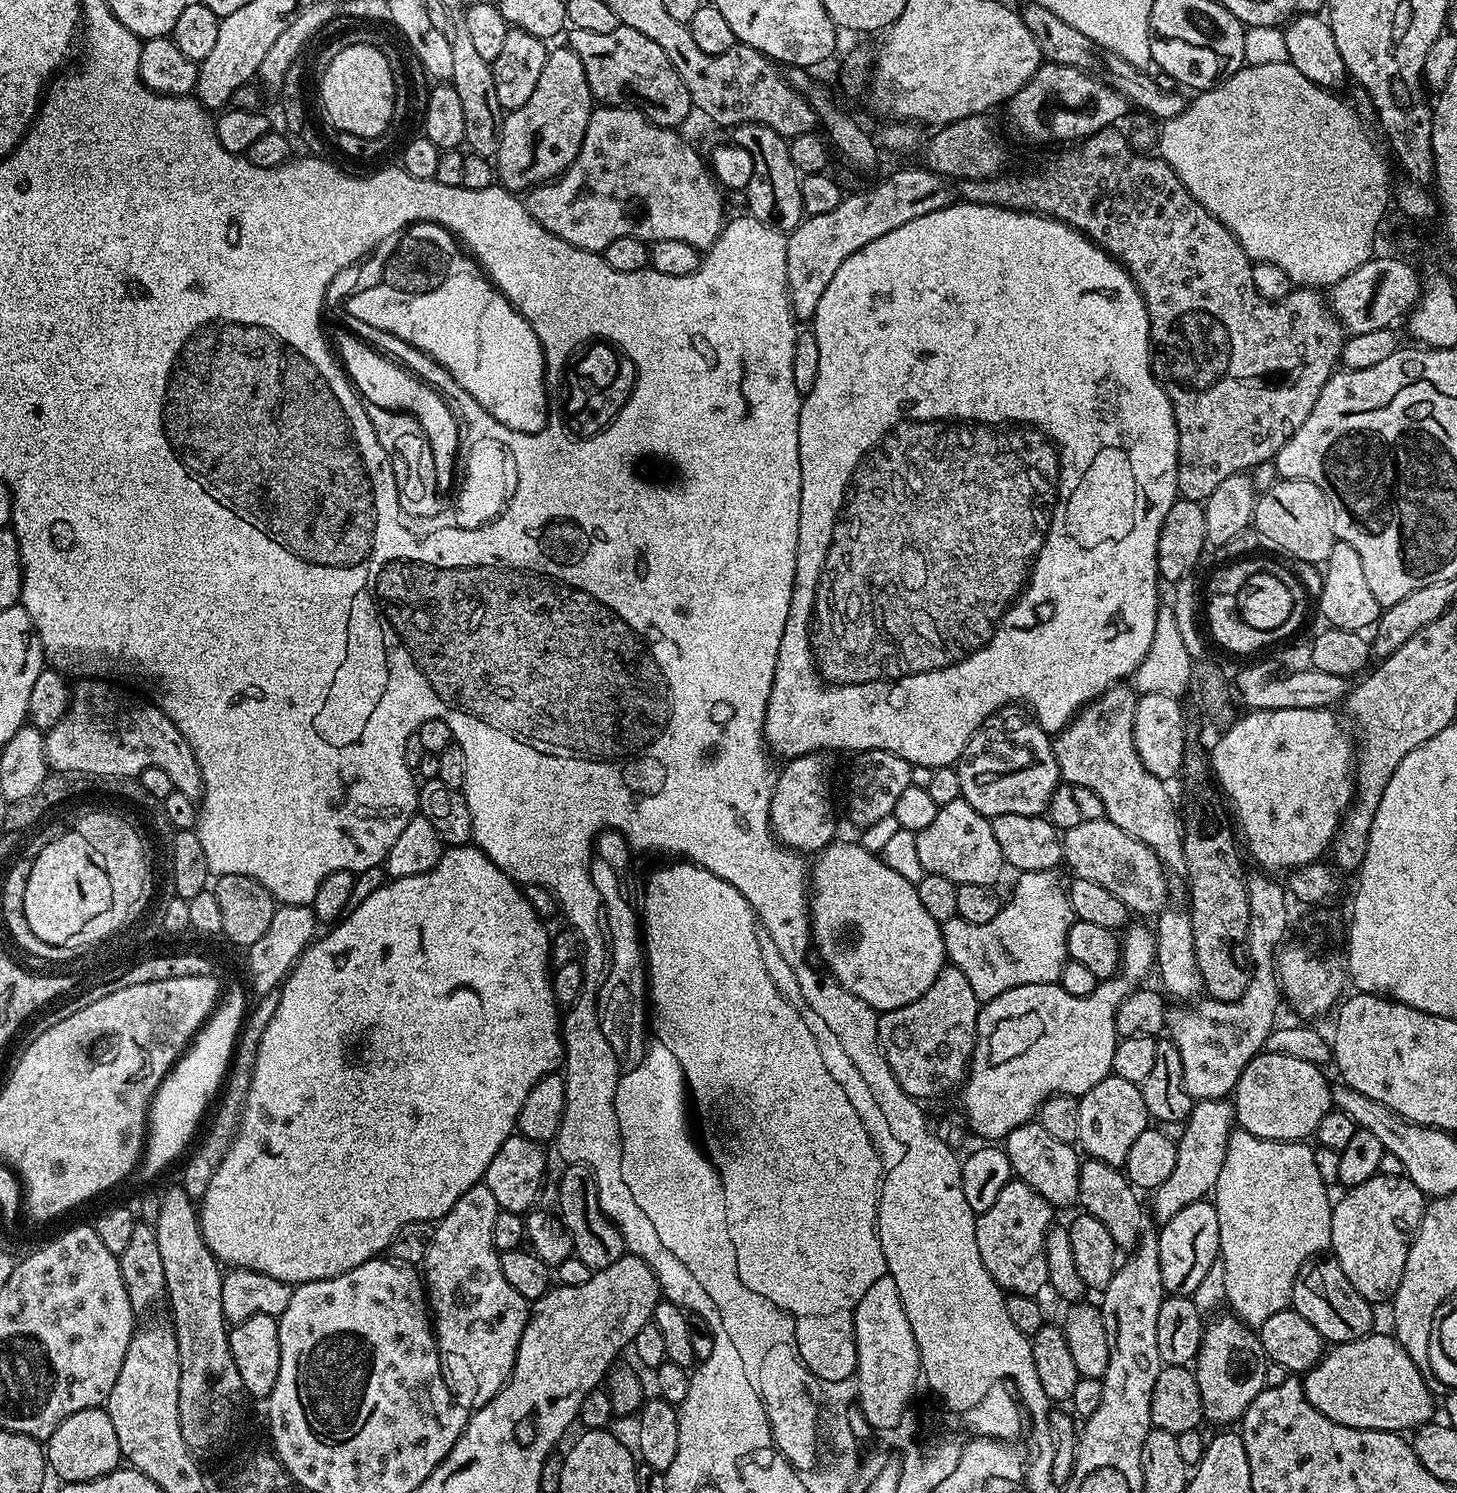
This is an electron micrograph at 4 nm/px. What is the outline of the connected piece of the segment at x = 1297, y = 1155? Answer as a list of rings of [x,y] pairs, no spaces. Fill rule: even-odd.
[[[1243,1130],[1233,1131],[1226,1146],[1226,1162],[1222,1162],[1222,1174],[1218,1174],[1218,1182],[1214,1189],[1214,1203],[1218,1214],[1218,1234],[1220,1235],[1219,1259],[1225,1264],[1225,1301],[1231,1304],[1231,1311],[1244,1324],[1251,1328],[1259,1328],[1273,1314],[1291,1307],[1294,1278],[1298,1278],[1298,1270],[1312,1257],[1327,1253],[1332,1247],[1332,1209],[1333,1201],[1328,1201],[1329,1185],[1322,1182],[1322,1174],[1318,1174],[1318,1162],[1314,1162],[1316,1148],[1311,1143],[1298,1140],[1267,1140]]]

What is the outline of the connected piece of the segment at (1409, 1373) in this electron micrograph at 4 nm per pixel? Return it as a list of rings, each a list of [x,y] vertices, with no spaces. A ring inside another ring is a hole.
[[[1379,1330],[1358,1338],[1354,1342],[1329,1347],[1320,1357],[1320,1363],[1314,1365],[1310,1371],[1303,1373],[1302,1383],[1310,1406],[1314,1406],[1314,1410],[1326,1414],[1326,1418],[1342,1426],[1404,1434],[1407,1433],[1407,1428],[1415,1430],[1433,1419],[1432,1392],[1428,1389],[1429,1381],[1418,1370],[1418,1366],[1410,1362],[1410,1354],[1402,1350],[1395,1336],[1391,1334],[1383,1336]]]

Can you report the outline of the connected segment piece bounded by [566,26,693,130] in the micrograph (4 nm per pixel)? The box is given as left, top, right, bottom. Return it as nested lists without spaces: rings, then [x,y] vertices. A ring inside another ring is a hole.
[[[623,26],[610,30],[610,34],[597,34],[591,30],[572,28],[567,36],[567,47],[571,48],[574,54],[578,54],[586,70],[586,82],[592,91],[593,101],[614,108],[635,108],[643,112],[652,123],[673,130],[679,129],[679,124],[687,118],[688,112],[693,111],[688,87],[682,82],[682,78],[678,78],[678,70],[670,66],[670,58],[666,58],[662,46],[658,46],[654,38],[646,38],[646,34],[638,34],[638,30]]]

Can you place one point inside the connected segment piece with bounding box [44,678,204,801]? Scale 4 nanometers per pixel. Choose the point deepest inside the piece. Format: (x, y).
(106, 731)

